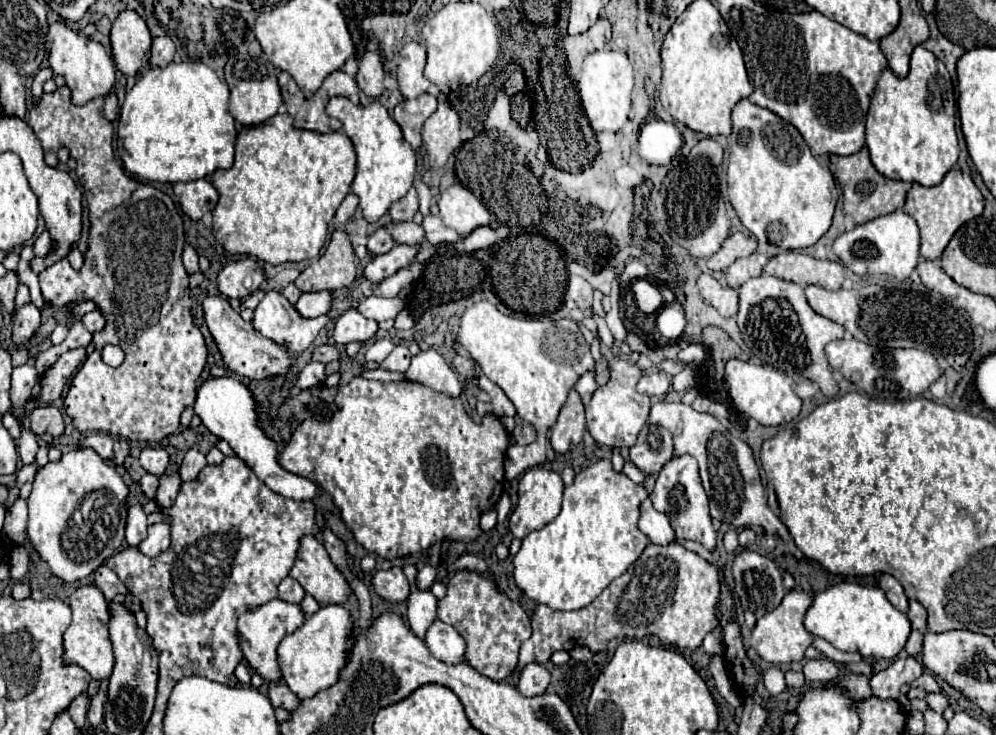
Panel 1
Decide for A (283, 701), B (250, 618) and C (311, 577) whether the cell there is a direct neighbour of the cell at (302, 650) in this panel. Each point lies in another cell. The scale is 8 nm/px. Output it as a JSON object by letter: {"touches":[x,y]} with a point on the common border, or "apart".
{"A":{"touches":[291,689]},"B":{"touches":[278,646]},"C":{"touches":[331,603]}}

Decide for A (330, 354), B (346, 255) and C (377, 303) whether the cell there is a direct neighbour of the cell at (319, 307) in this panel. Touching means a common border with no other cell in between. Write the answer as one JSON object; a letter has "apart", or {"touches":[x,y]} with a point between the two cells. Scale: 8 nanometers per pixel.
{"A":"apart","B":{"touches":[317,290]},"C":"apart"}

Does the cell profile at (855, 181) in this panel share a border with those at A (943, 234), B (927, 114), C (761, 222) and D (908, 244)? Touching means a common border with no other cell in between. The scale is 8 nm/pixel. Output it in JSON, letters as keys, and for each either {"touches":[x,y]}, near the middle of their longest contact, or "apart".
{"A":{"touches":[905,196]},"B":{"touches":[880,172]},"C":{"touches":[833,177]},"D":{"touches":[879,216]}}

